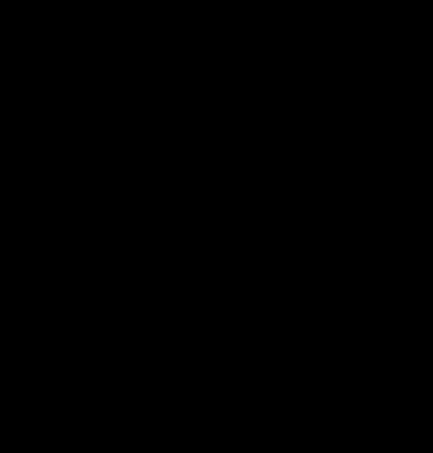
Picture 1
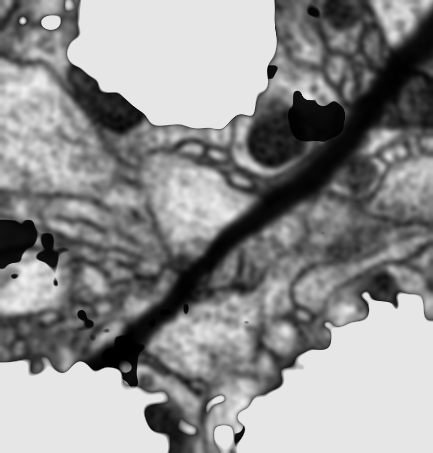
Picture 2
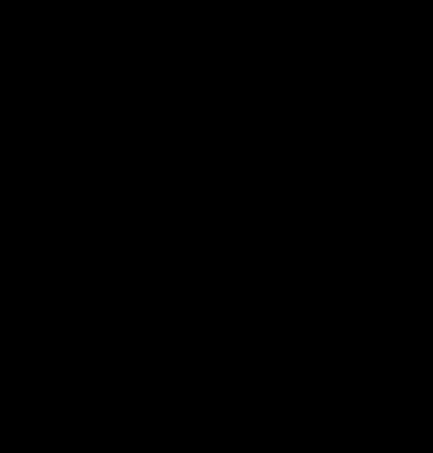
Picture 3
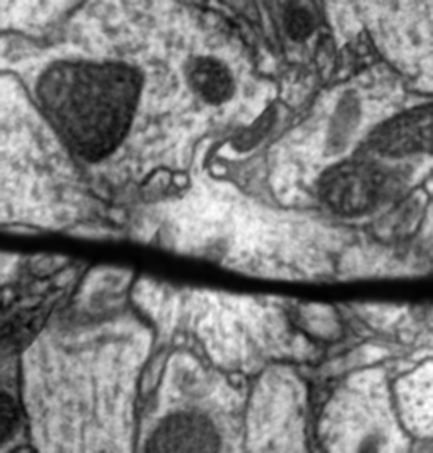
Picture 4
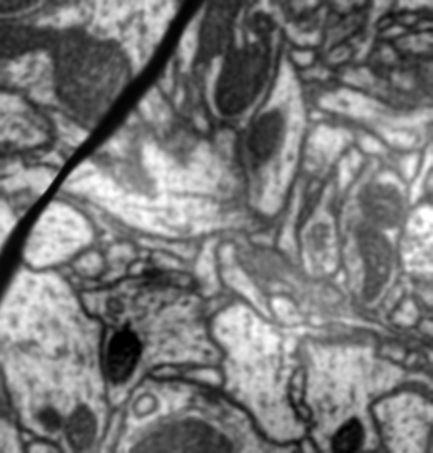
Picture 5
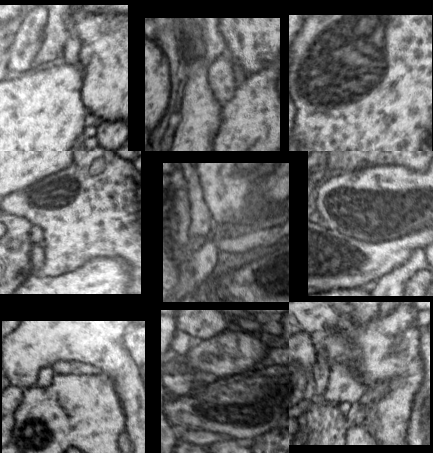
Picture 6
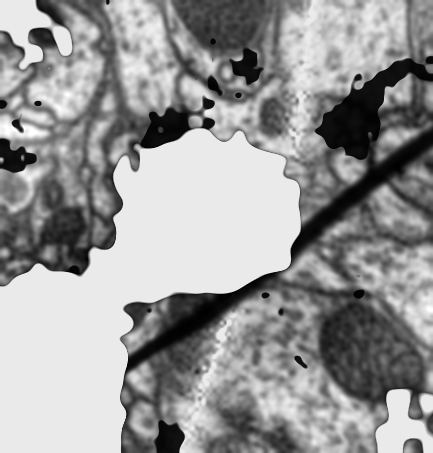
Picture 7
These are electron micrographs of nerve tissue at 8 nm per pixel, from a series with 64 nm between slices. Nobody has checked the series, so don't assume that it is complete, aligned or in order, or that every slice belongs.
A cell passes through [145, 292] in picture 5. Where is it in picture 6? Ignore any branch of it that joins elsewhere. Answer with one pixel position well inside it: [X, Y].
[87, 215]

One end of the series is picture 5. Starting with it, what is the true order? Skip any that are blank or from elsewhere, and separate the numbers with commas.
5, 6, 7, 2, 4

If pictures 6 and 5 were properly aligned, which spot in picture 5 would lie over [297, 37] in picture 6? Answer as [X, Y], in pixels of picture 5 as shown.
[45, 108]

